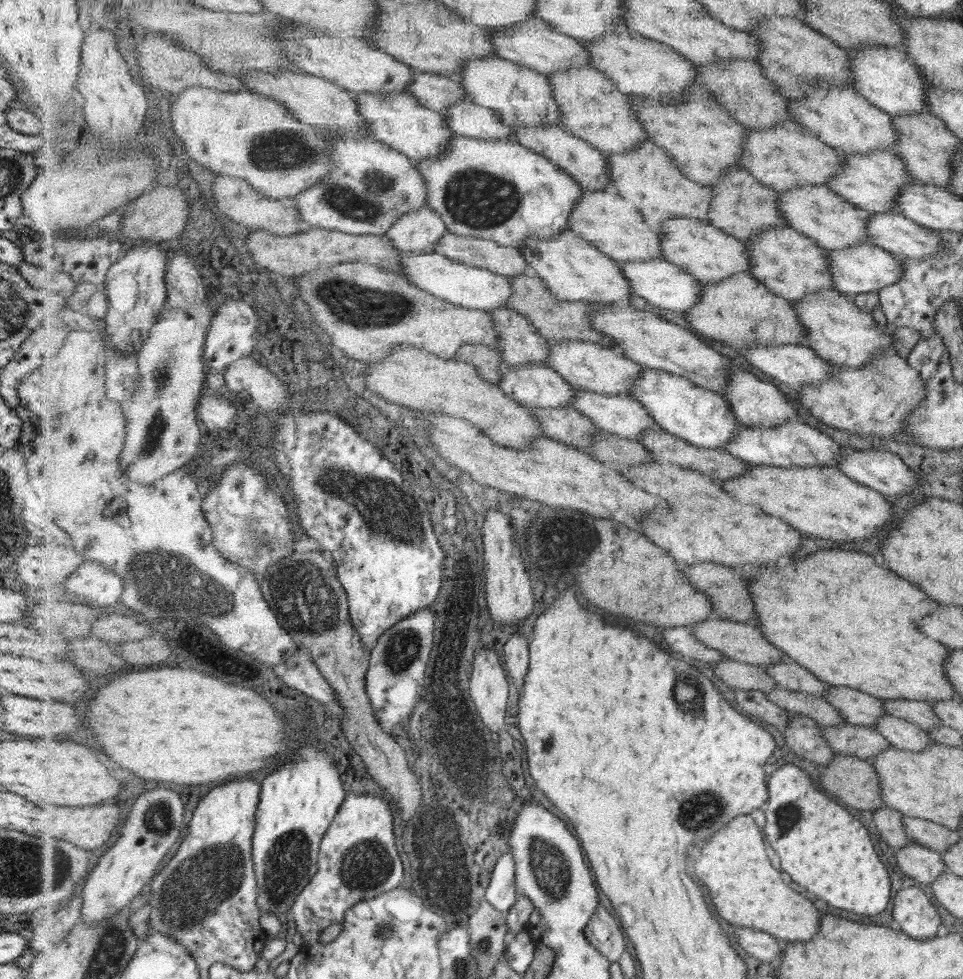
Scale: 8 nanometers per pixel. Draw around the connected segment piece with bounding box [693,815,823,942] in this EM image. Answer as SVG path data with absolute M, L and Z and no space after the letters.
M743 815L735 818L735 822L731 822L731 826L725 826L719 834L715 834L715 838L711 838L707 842L707 846L700 852L701 858L694 859L693 874L695 878L699 878L711 894L711 905L720 917L725 919L733 926L738 928L744 927L751 931L761 931L773 934L783 942L791 940L811 940L819 932L822 925L823 915L811 900L803 898L799 892L795 892L783 878L783 874L779 870L773 868L769 854L767 854L767 844L765 844L765 836L763 830L755 824L753 816Z

